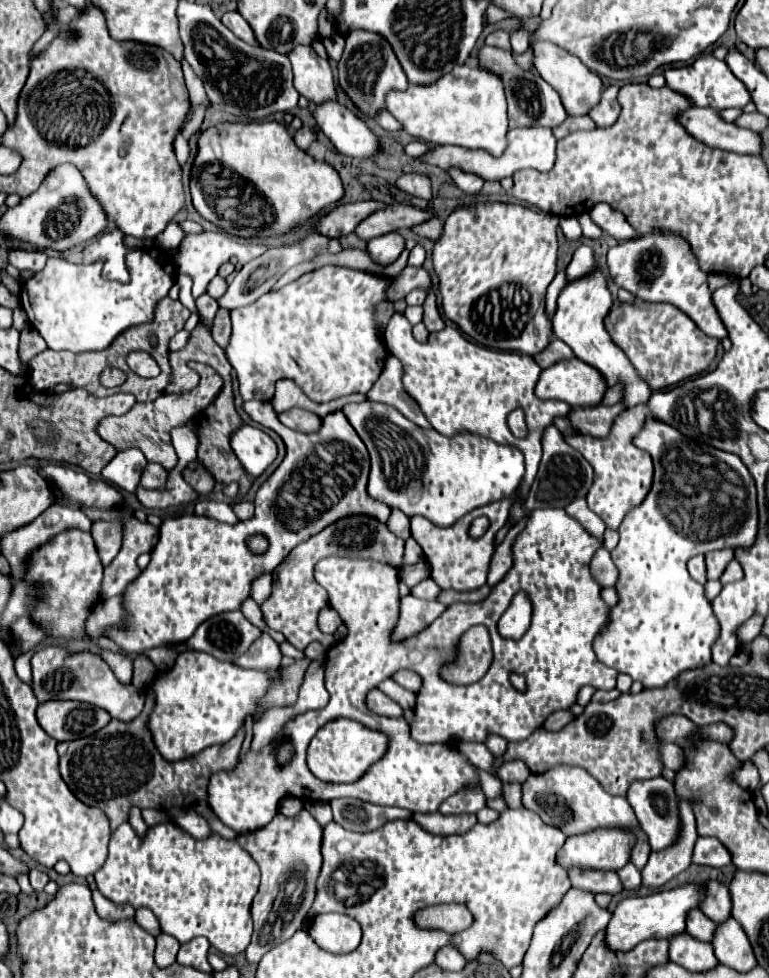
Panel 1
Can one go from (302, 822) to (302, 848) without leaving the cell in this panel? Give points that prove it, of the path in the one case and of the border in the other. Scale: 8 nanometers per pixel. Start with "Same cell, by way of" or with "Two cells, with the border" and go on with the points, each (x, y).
Same cell, by way of (300, 836)

